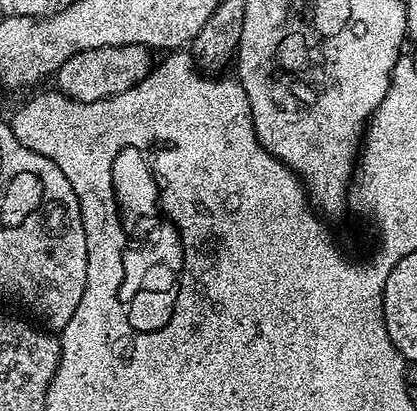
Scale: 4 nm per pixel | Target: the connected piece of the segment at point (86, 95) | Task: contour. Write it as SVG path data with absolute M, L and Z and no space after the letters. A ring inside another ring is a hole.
M102 46L68 58L54 75L57 91L82 104L106 100L130 90L147 77L154 65L151 51L142 46Z

